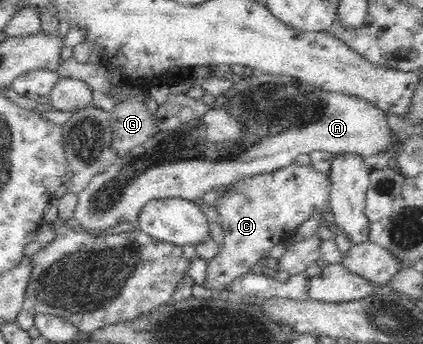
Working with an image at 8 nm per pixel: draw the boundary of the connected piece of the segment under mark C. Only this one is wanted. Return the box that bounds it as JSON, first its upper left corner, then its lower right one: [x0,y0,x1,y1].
[207,163,331,293]

